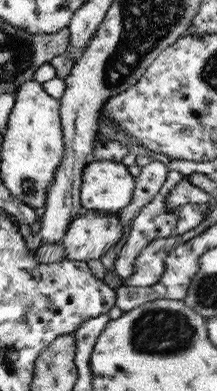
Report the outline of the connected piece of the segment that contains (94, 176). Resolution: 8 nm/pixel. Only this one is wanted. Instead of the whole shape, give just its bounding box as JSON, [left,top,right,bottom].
[80,160,135,214]

